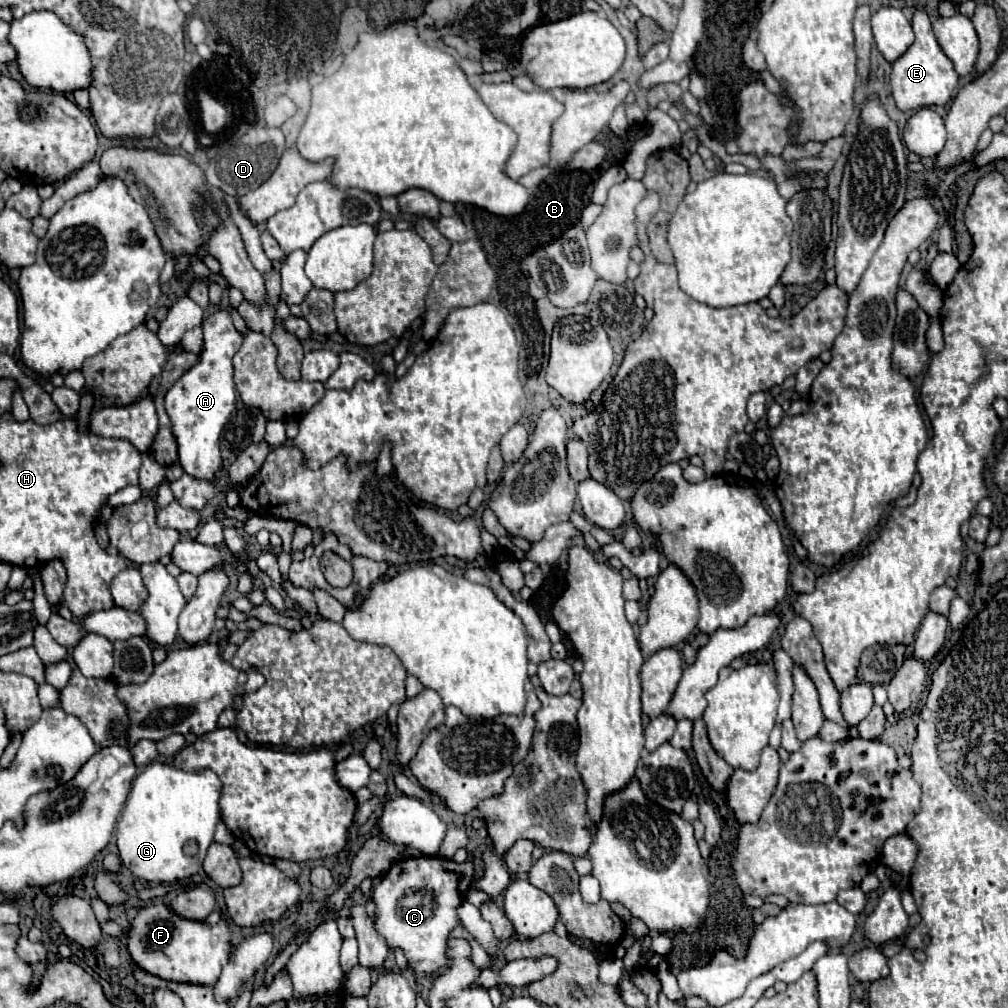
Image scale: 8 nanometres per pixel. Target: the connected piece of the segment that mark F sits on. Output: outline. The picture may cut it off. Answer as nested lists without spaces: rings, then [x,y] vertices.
[[[156,901],[154,905],[144,907],[134,923],[132,923],[132,931],[128,935],[128,951],[132,955],[132,961],[142,967],[146,973],[150,975],[158,975],[160,979],[174,979],[176,983],[202,983],[202,985],[214,985],[222,967],[228,963],[230,959],[230,931],[228,931],[228,923],[220,921],[212,927],[206,927],[202,921],[188,921],[188,919],[180,919],[178,915],[174,915],[168,907],[168,903],[164,901]]]

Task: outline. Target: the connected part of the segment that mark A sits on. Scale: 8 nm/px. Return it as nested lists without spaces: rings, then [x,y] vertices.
[[[224,309],[214,311],[202,325],[204,347],[198,363],[188,369],[174,387],[166,393],[166,411],[174,423],[174,437],[178,441],[178,455],[182,469],[204,481],[212,481],[214,473],[222,465],[220,457],[220,433],[236,409],[236,389],[232,381],[232,357],[242,345],[242,335],[232,325],[230,315]]]

